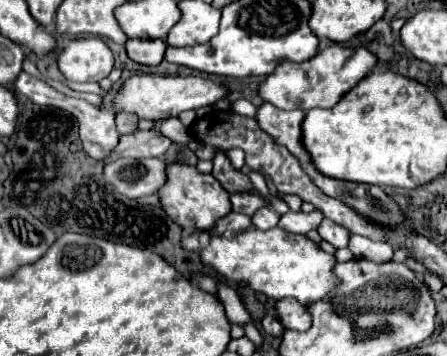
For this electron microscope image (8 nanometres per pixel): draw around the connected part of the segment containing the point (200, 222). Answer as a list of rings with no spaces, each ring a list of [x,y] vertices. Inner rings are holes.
[[[174,162],[168,168],[168,182],[160,188],[160,204],[168,216],[182,228],[198,228],[202,232],[210,232],[216,220],[228,216],[232,210],[230,194],[220,188],[220,182],[212,174],[196,172],[196,166],[188,166],[186,162]]]

